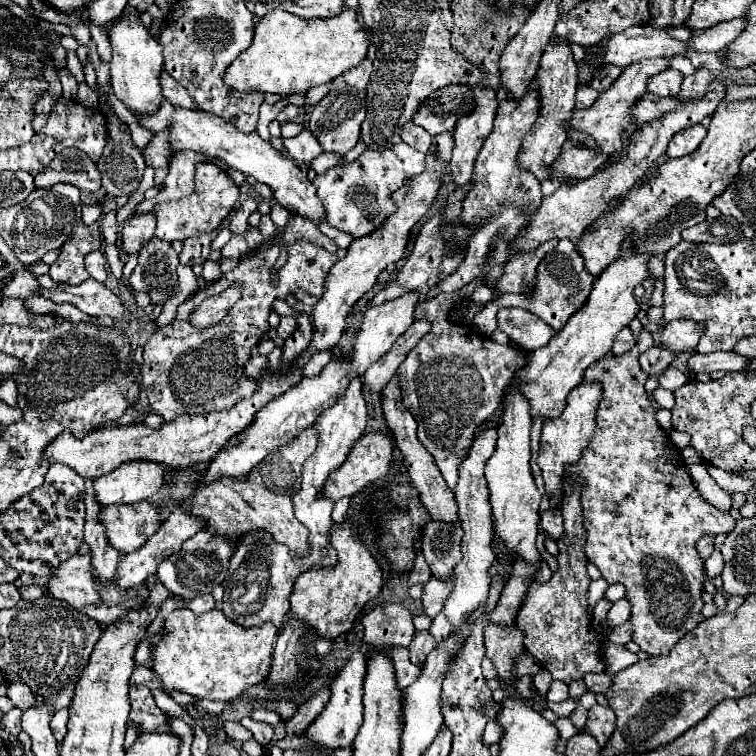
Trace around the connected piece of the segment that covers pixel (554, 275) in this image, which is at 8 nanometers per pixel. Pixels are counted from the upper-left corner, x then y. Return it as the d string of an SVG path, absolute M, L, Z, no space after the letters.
M564 238L564 240L558 242L558 246L552 252L548 252L542 258L542 262L538 266L538 274L536 274L534 294L528 300L524 296L520 296L520 294L504 294L504 296L500 296L496 302L490 302L482 312L478 312L478 316L474 318L474 328L478 332L482 332L482 335L489 337L497 329L496 312L498 312L498 308L502 308L502 306L518 306L518 308L524 308L524 310L536 314L538 318L542 318L554 330L560 330L566 324L566 320L578 308L582 308L582 304L586 304L586 300L588 300L590 292L592 292L592 286L594 286L594 276L590 276L584 270L582 256L576 252L574 242Z

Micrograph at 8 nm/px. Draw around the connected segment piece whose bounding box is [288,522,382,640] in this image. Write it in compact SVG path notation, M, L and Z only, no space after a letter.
M342 522L330 530L330 544L338 552L338 564L334 568L308 570L298 576L290 594L288 618L298 618L314 628L320 638L334 640L354 626L362 608L380 592L382 570L350 522Z

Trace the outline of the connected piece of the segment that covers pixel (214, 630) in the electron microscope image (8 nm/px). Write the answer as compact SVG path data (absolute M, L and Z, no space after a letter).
M182 608L168 614L162 628L166 628L166 636L152 644L150 666L166 694L186 692L194 698L232 700L262 682L270 672L270 656L276 640L276 628L270 622L258 628L242 628L230 622L220 610L196 614Z

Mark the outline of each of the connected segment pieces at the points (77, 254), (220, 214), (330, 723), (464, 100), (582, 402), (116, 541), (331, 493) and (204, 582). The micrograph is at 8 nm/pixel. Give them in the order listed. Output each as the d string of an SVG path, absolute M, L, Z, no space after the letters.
M78 222L78 224L74 226L74 230L72 230L70 238L68 238L68 240L66 240L66 244L62 246L58 260L50 266L50 272L48 272L48 274L50 274L50 278L52 278L54 282L70 284L70 286L78 286L78 284L82 284L82 282L86 280L84 256L100 248L100 236L102 236L102 232L100 232L100 226L98 226L98 224L90 224L90 226L86 226L84 222Z
M214 162L196 164L196 180L194 182L196 182L196 192L194 194L190 194L182 200L164 202L164 204L154 208L154 214L158 218L158 224L156 224L156 236L158 238L170 240L170 242L176 242L176 240L184 242L186 238L190 238L192 234L198 234L198 232L208 232L210 234L220 226L220 222L236 206L240 190L234 184L234 180L226 174L226 170L216 166Z
M358 650L350 656L350 660L346 662L346 666L342 668L340 676L334 680L332 684L332 696L330 696L330 702L326 704L324 712L316 718L314 724L308 726L306 730L306 736L322 746L328 746L328 748L340 748L340 746L350 746L354 742L354 736L362 724L362 712L364 712L364 706L362 706L362 682L364 682L364 676L366 676L366 662L368 662L368 656L370 652L366 650Z
M446 86L432 92L414 114L414 124L426 128L432 136L453 131L456 120L466 116L474 108L470 86Z
M582 382L578 384L570 396L566 398L566 408L560 418L556 420L546 420L542 428L542 438L540 438L540 456L538 456L538 466L542 470L542 478L546 482L546 492L550 498L562 496L562 482L566 474L566 466L572 466L580 460L582 452L590 444L590 436L594 434L594 412L600 404L602 398L602 388L598 384L588 384Z
M146 500L136 504L114 504L102 508L98 514L106 528L106 540L120 554L134 552L140 548L158 528L158 508Z
M364 434L362 438L358 438L354 442L354 448L350 448L350 456L346 458L346 464L342 464L342 468L336 468L328 476L326 484L322 486L322 496L336 502L336 500L340 500L344 496L358 494L364 486L368 486L374 480L388 474L390 460L392 460L392 440L388 436L384 436L384 434Z
M200 530L198 534L194 534L190 540L186 540L180 548L180 552L172 554L170 558L166 558L160 566L158 566L158 580L176 596L182 596L186 600L192 600L200 594L212 592L214 586L222 584L222 580L226 578L228 566L230 566L230 556L234 554L236 546L234 544L226 544L228 540L222 536L212 536L206 530Z

